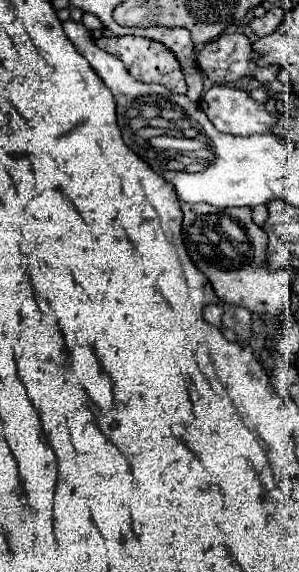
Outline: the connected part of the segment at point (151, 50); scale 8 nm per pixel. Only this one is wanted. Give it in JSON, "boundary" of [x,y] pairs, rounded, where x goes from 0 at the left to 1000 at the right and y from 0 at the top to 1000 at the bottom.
{"boundary":[[[338,63],[338,66],[318,70],[318,77],[338,87],[391,98],[418,112],[418,119],[431,122],[431,129],[452,140],[485,143],[485,147],[538,147],[559,157],[592,161],[592,164],[619,164],[625,161],[619,136],[612,136],[612,126],[599,119],[592,101],[538,73],[498,70],[498,66],[465,66],[465,63]]]}

